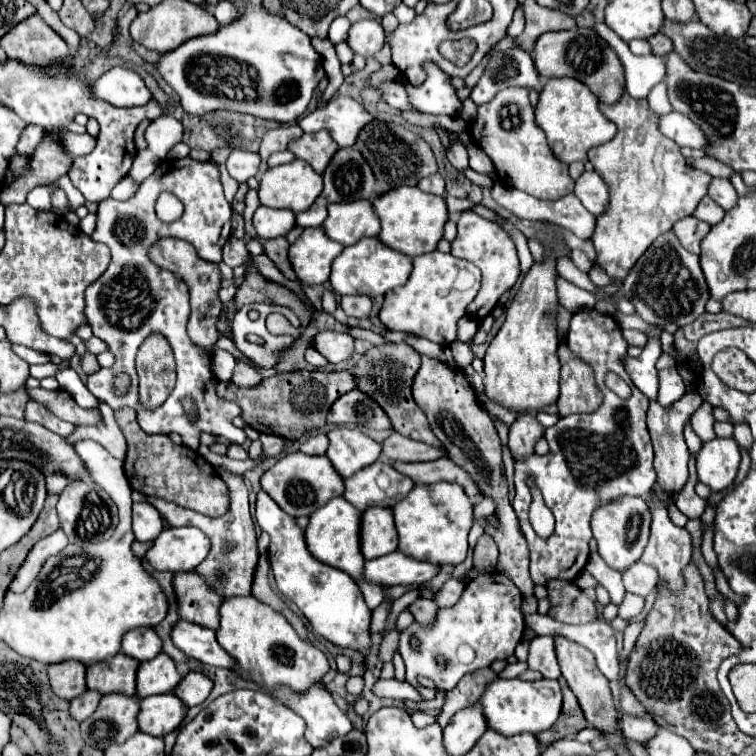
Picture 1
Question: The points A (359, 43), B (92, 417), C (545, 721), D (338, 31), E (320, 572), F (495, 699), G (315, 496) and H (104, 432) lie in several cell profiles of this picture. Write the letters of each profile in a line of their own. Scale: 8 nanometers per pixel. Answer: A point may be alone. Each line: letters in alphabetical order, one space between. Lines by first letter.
A
B
C F
D
E
G
H

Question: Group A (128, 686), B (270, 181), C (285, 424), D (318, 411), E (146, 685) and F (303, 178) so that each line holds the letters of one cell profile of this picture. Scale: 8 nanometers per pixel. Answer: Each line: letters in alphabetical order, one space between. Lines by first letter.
A
B F
C D
E

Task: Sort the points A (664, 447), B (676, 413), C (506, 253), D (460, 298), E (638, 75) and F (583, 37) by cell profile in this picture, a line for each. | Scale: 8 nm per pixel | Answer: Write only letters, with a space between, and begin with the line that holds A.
A B
C
D
E
F

